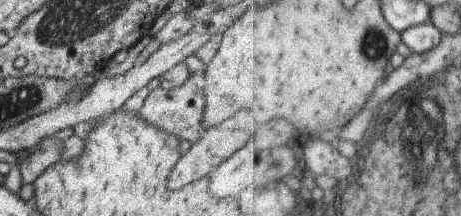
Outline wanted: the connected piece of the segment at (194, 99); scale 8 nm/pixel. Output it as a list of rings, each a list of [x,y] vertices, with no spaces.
[[[187,82],[168,91],[163,91],[160,88],[152,90],[136,113],[155,128],[177,137],[180,136],[179,139],[189,140],[192,143],[197,142],[201,136],[200,120],[202,119],[203,107],[202,89],[198,89],[191,82]]]

